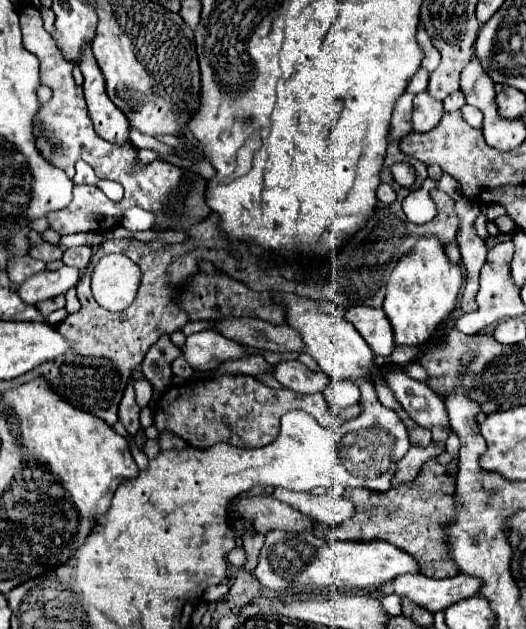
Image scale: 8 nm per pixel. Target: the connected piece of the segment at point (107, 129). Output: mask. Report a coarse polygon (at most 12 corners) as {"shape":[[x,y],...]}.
{"shape":[[90,43],[78,63],[96,133],[130,143],[128,117],[108,99]]}

